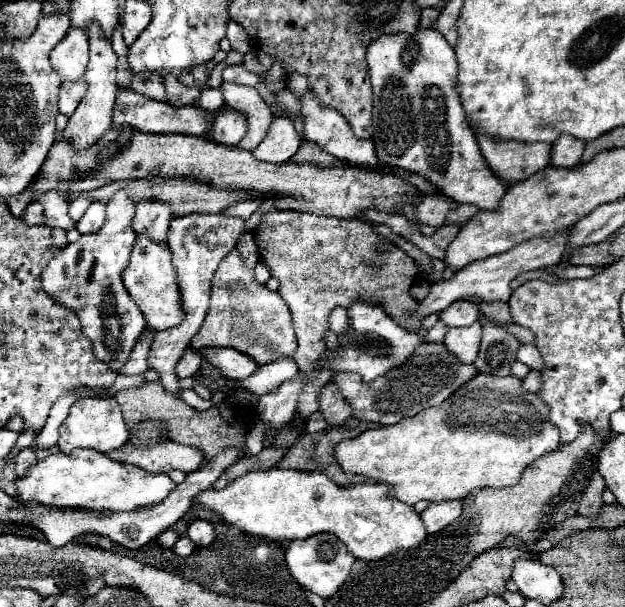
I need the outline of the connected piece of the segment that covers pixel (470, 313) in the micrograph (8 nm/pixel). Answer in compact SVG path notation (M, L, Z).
M459 300L459 302L453 302L449 308L445 308L439 314L439 320L447 326L471 326L473 322L479 320L479 316L481 316L481 310L477 304Z

